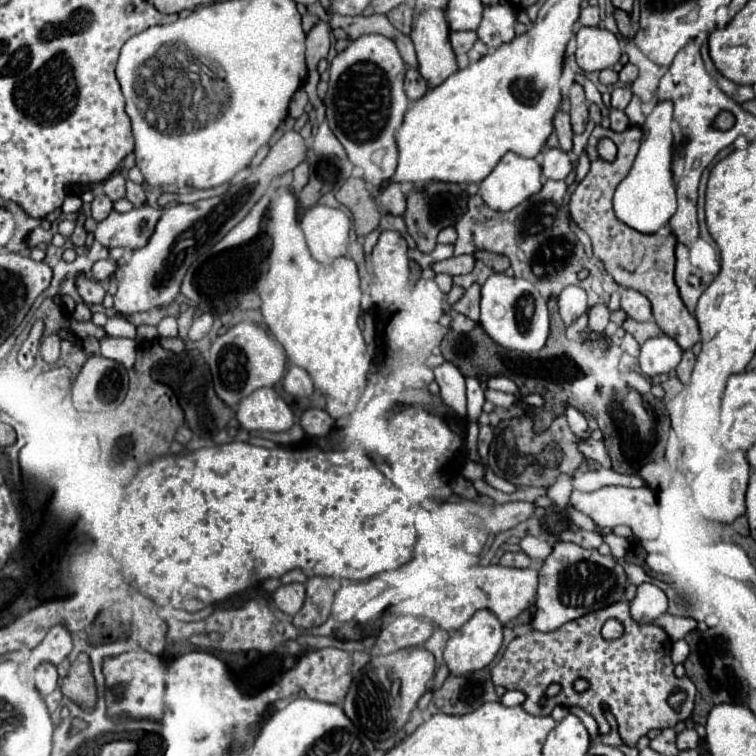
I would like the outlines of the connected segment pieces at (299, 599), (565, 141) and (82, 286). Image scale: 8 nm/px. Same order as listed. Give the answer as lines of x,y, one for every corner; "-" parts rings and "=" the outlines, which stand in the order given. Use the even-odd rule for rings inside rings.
286,584
286,586
280,586
272,594
272,600
274,600
276,608
290,614
290,616
294,616
302,608
304,598
306,598
304,584
=
560,110
554,116
554,128
556,128
558,140
560,140
560,148
564,152
570,152
572,150
572,138
574,138
574,132
572,132
572,126
570,126
570,116
=
78,274
76,288
86,304
102,304
102,300
106,296
106,290
100,286
100,282
94,282
94,280
86,278
84,274

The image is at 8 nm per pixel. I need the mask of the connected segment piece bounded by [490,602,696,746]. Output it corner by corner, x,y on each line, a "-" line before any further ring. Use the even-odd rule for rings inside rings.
614,602
598,612
572,620
554,632
530,630
514,638
502,654
502,660
490,670
490,676
496,686
524,692
526,700
522,708
532,716
550,716
560,702
564,706
580,706
598,722
600,734
608,734
610,724
604,716
604,708
608,708
618,722
618,734
622,742
626,746
636,746
636,742
650,730
674,728
680,720
690,720
692,716
696,688
690,678
678,678
674,674
670,650
672,640
660,626
634,622
628,612
628,602
-
608,618
616,618
624,626
624,634
618,640
604,640
600,636
602,624
-
576,678
588,680
590,688
576,692
-
550,684
560,684
562,692
548,698
546,706
540,706
538,700
544,696
-
676,688
682,688
688,694
678,712
666,702
668,694

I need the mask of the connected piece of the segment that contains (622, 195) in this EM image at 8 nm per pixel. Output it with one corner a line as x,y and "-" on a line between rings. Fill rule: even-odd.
662,100
654,106
654,110
646,116
646,122
642,124
642,146
638,150
638,156
634,160
634,166
630,174
620,182
614,194
614,212
616,216
628,224
630,228
654,234
658,232
676,212
676,186
672,178
672,102

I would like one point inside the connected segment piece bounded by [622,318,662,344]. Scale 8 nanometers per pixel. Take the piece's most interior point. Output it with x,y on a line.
641,331

